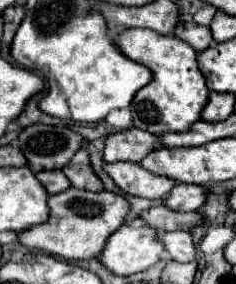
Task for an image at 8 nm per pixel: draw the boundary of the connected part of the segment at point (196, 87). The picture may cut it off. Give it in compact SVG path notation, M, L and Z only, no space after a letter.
M144 28L120 32L120 36L114 38L114 44L126 58L144 64L152 72L148 86L140 88L132 98L130 110L134 126L150 134L188 130L188 126L200 118L200 112L208 100L208 88L204 86L204 76L196 66L196 52L192 46L176 36L162 36Z

